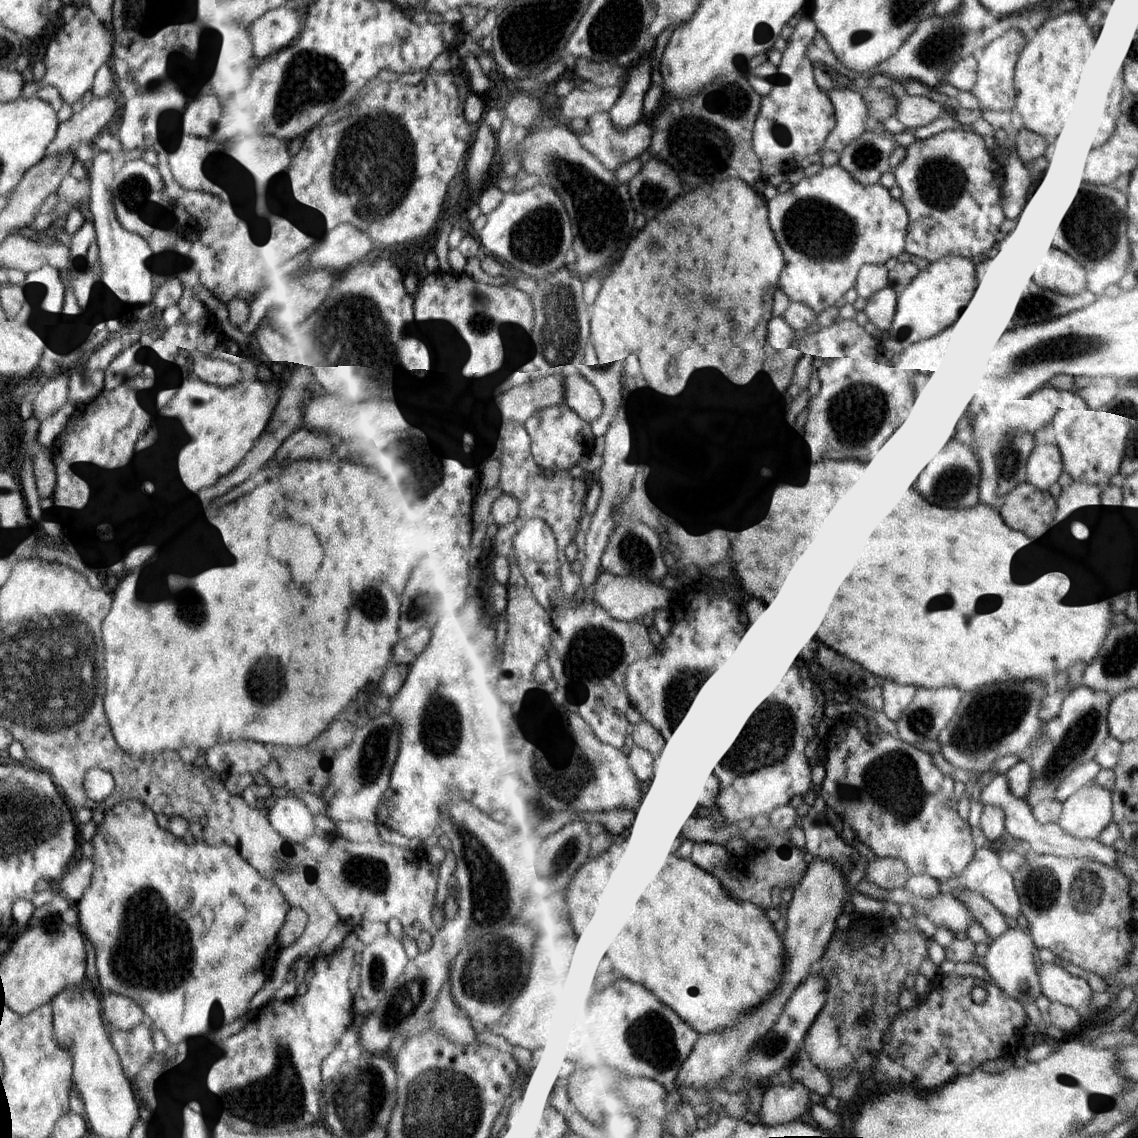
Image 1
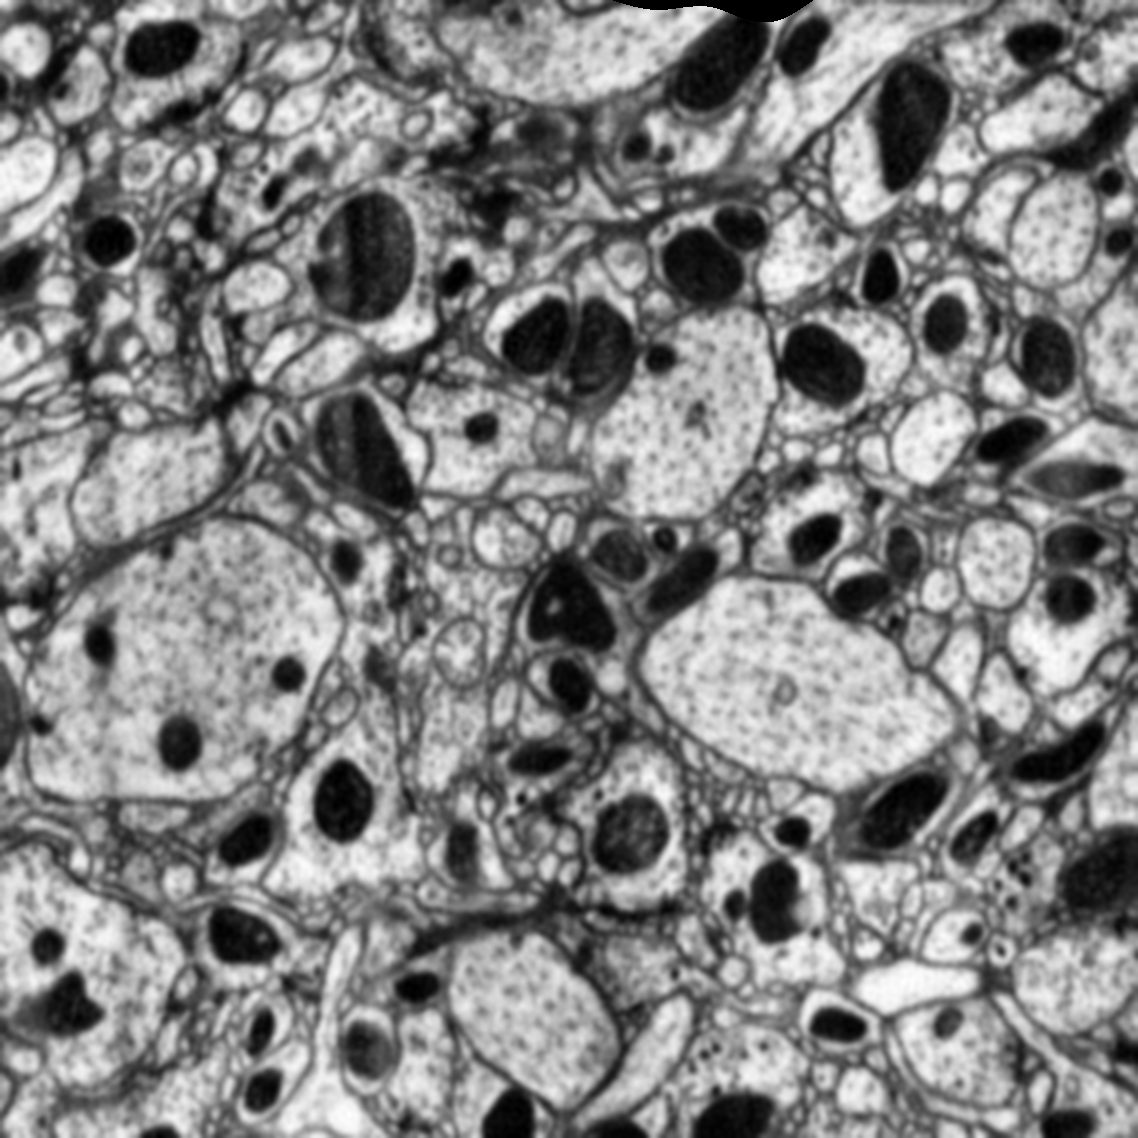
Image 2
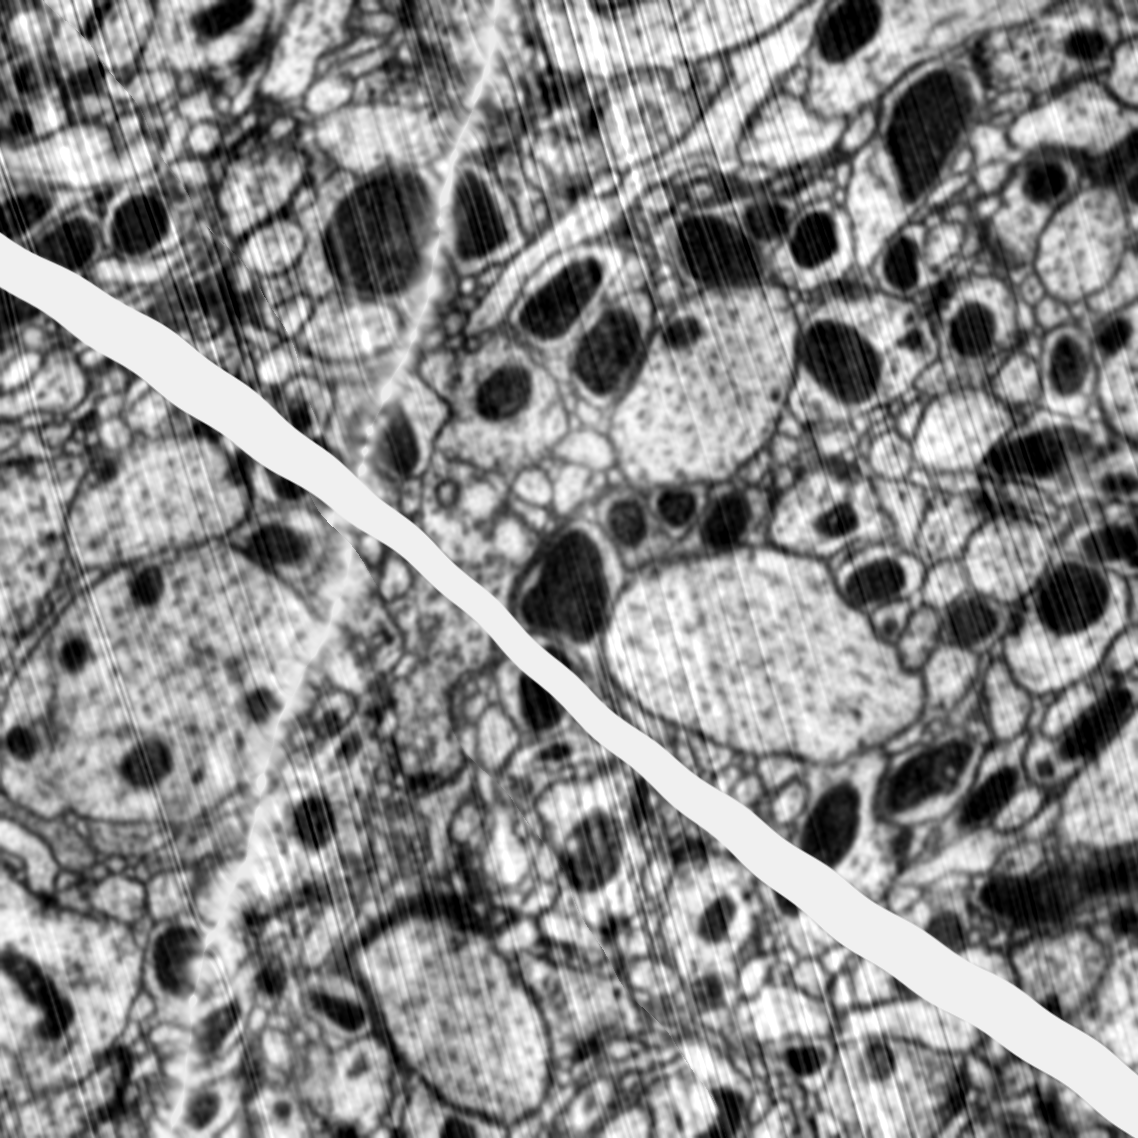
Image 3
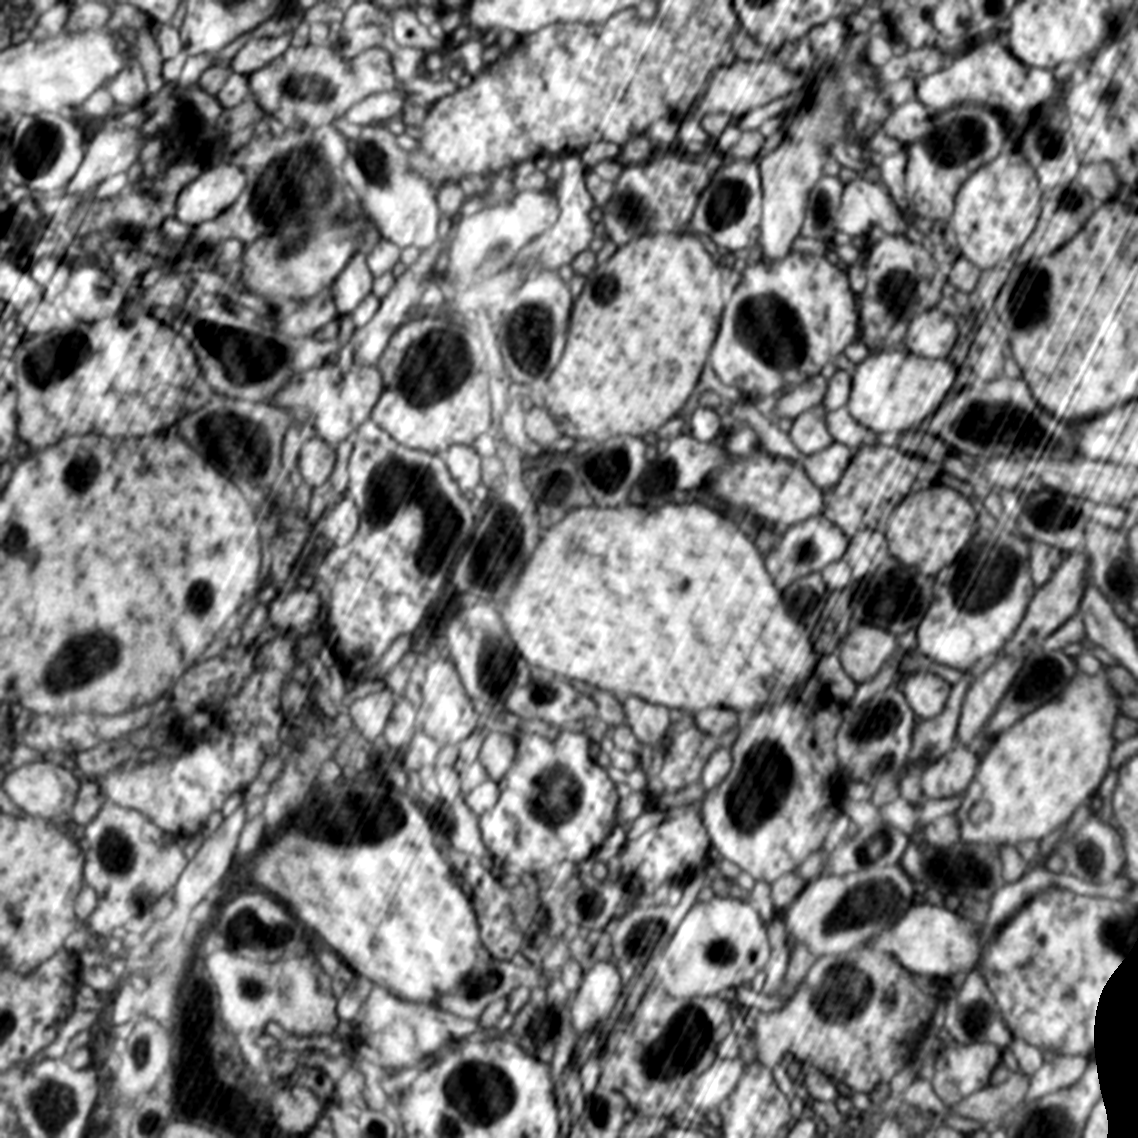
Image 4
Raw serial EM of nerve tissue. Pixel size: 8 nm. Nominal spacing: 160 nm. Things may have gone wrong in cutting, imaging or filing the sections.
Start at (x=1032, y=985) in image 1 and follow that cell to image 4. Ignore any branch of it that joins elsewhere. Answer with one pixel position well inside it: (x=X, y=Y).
(x=715, y=1085)

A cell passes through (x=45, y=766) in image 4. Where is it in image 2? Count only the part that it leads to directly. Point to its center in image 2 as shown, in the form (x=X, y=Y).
(x=182, y=880)

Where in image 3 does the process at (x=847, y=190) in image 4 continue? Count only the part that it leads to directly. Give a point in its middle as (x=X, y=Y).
(x=945, y=241)

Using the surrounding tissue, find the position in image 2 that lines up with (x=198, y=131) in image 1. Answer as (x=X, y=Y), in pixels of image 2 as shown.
(x=190, y=190)

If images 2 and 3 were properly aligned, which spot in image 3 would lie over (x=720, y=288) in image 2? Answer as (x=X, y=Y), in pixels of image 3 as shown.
(x=742, y=276)

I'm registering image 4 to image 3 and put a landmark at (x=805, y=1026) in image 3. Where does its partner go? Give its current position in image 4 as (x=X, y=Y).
(x=774, y=955)

